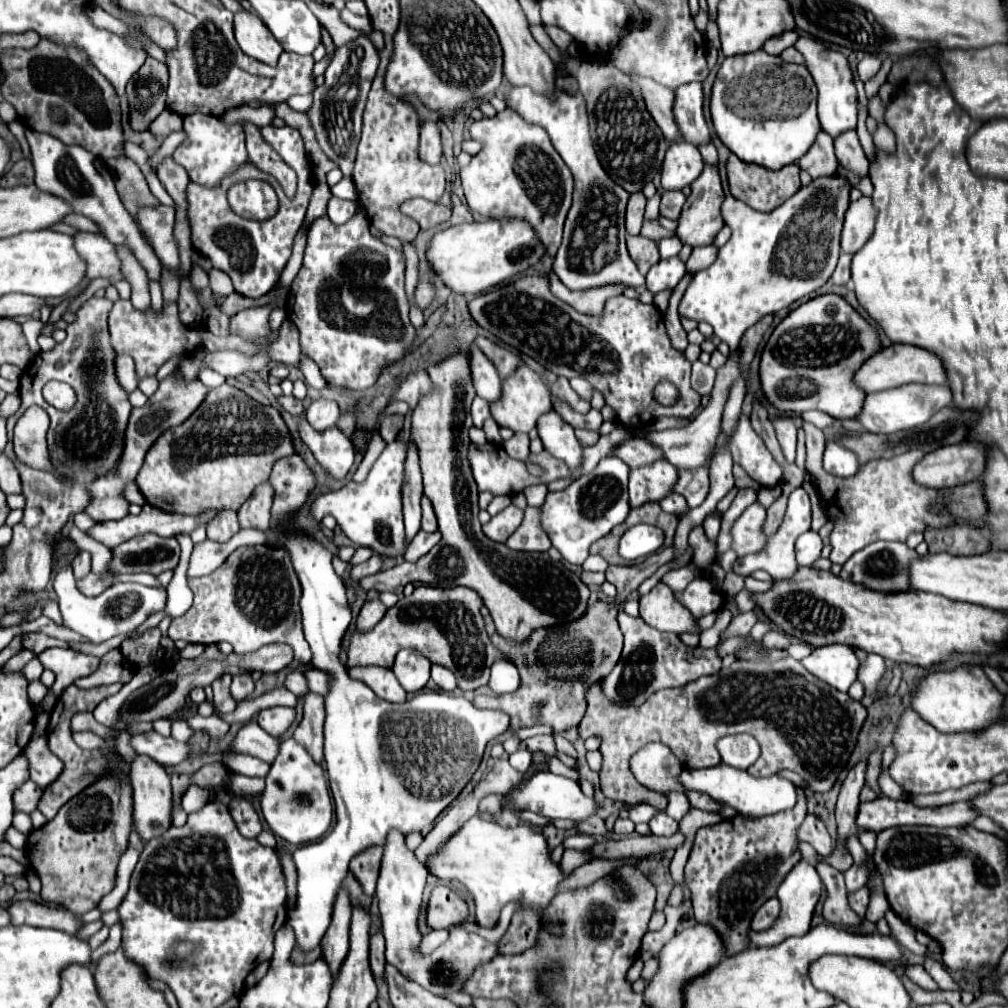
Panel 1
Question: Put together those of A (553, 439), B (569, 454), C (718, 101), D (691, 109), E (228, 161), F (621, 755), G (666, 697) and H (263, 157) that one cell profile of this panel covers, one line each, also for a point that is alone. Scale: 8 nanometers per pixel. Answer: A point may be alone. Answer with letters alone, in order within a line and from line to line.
A B
C
D
E
F G
H

